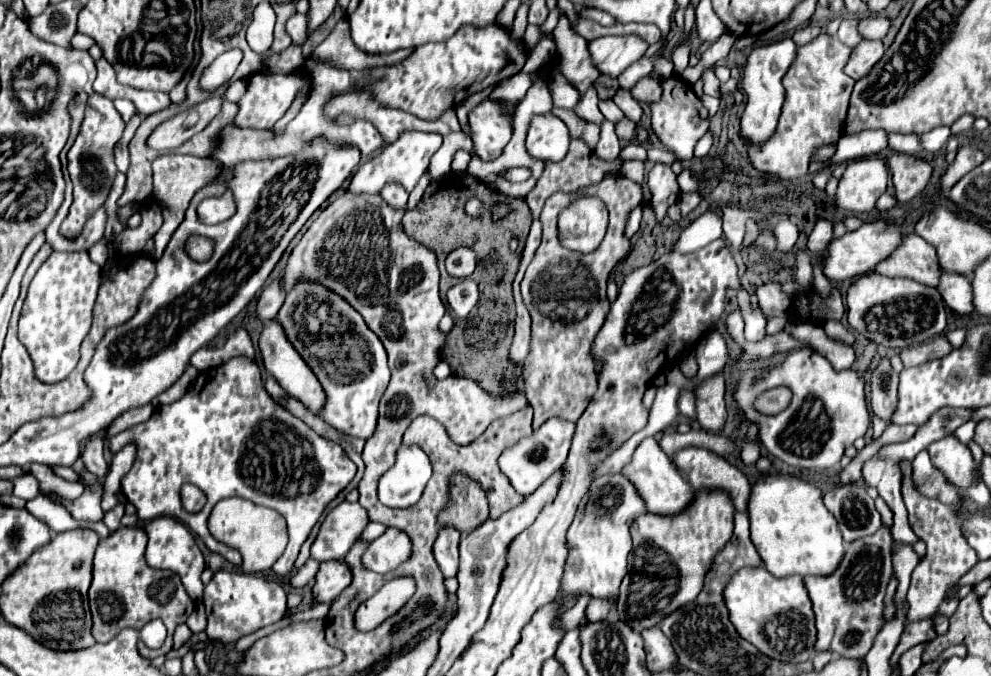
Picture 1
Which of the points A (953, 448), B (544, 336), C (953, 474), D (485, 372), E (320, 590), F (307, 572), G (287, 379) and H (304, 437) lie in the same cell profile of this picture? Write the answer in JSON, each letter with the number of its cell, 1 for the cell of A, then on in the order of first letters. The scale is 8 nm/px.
{"A":1,"B":2,"C":1,"D":3,"E":4,"F":5,"G":6,"H":7}

